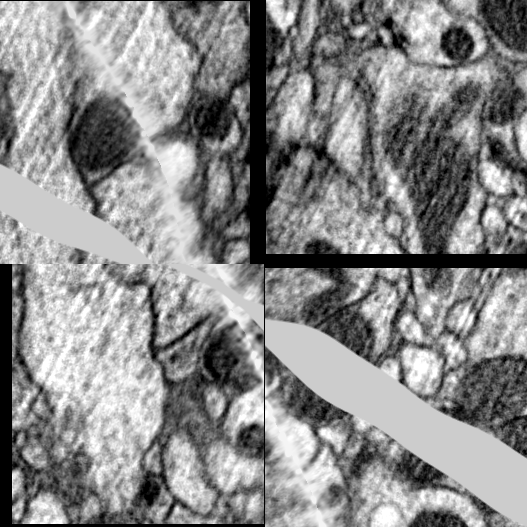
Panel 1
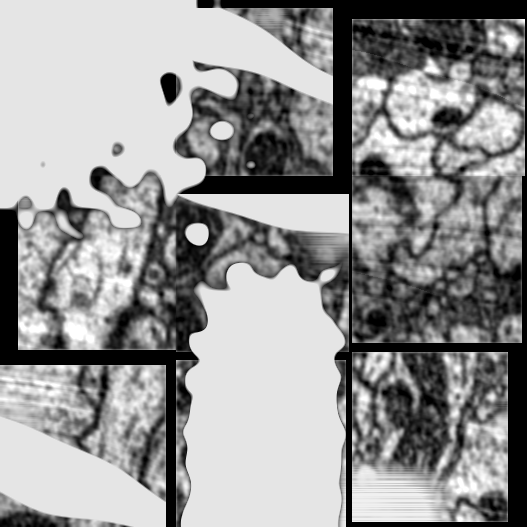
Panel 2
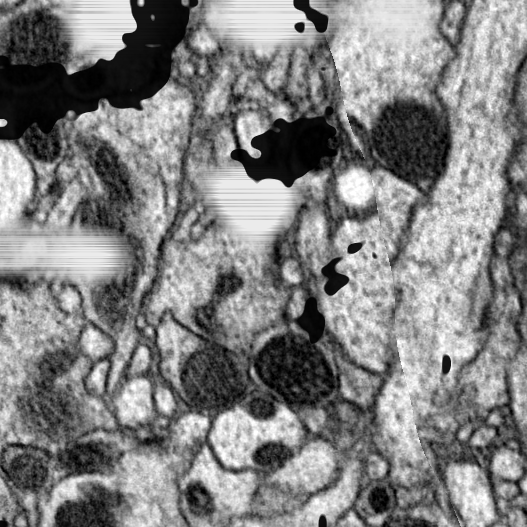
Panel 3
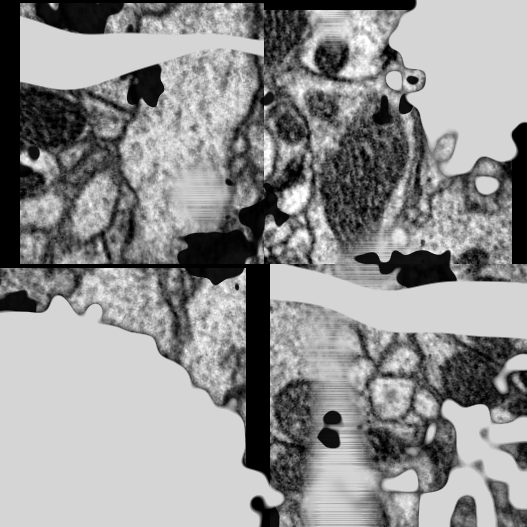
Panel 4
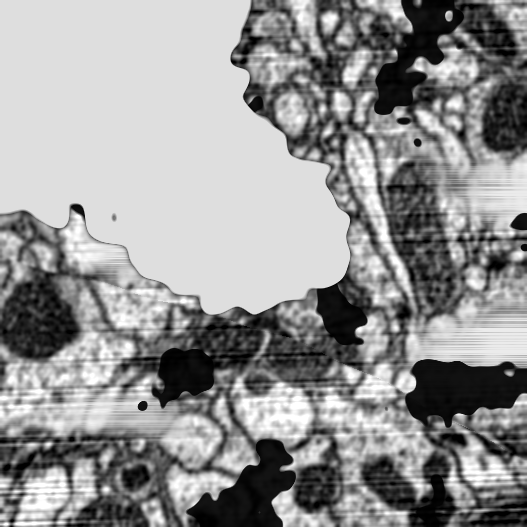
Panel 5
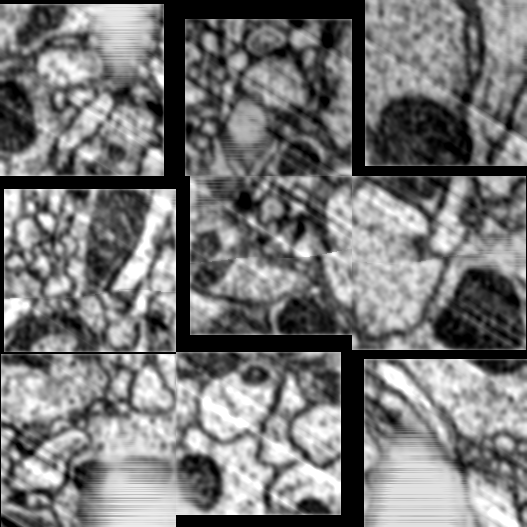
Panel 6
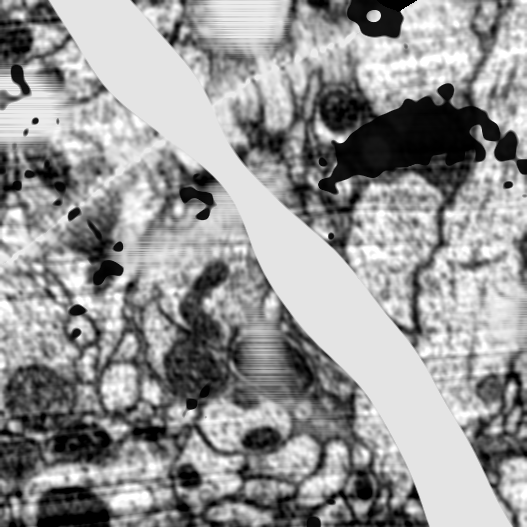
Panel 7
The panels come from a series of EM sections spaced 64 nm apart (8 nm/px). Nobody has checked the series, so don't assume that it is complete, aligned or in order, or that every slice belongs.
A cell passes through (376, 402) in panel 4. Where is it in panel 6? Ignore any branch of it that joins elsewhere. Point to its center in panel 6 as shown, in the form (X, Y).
(149, 393)

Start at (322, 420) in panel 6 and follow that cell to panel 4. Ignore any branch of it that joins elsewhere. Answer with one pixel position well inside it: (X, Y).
(42, 213)

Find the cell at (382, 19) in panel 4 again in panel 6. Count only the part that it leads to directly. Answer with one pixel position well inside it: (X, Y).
(62, 68)

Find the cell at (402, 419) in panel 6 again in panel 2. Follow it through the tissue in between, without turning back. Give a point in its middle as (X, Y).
(503, 41)

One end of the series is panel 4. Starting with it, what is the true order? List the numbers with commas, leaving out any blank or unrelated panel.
4, 1, 7, 3, 2, 5, 6

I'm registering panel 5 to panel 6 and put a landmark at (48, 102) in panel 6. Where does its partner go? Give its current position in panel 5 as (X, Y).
(467, 103)

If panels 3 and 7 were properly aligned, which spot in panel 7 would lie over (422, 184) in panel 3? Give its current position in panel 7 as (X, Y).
(448, 189)

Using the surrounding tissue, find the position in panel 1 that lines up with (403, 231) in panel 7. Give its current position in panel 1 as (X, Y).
(141, 234)

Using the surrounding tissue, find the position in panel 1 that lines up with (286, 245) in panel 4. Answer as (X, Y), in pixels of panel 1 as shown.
(507, 228)

